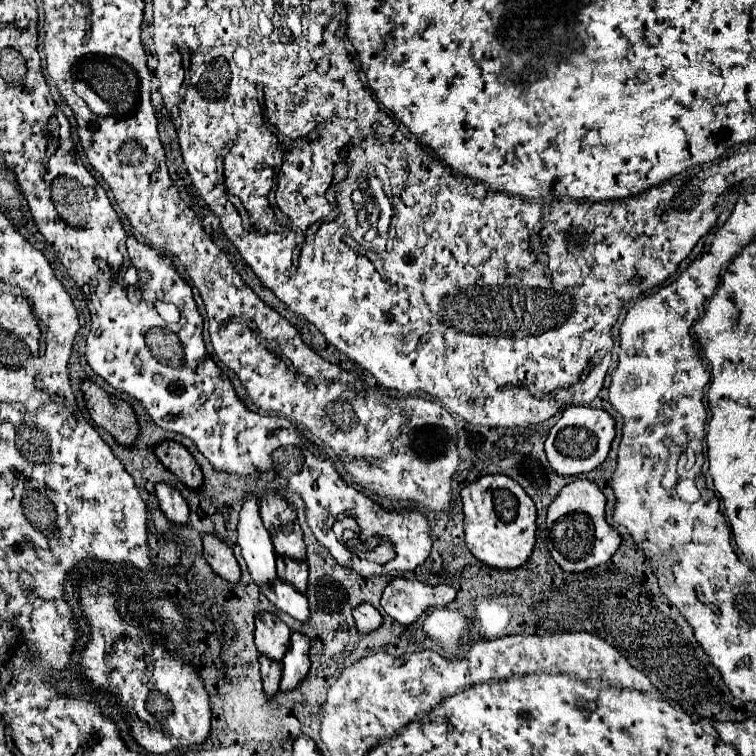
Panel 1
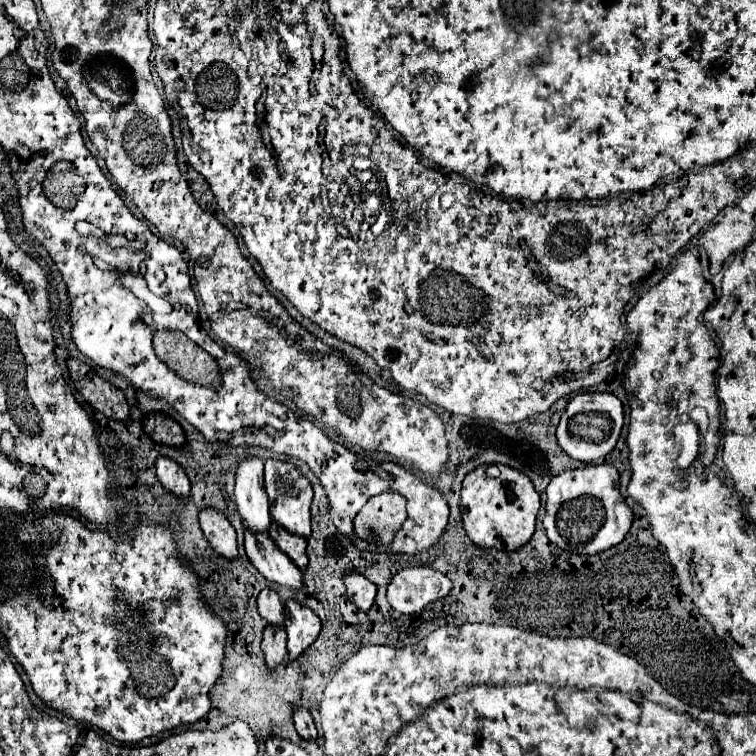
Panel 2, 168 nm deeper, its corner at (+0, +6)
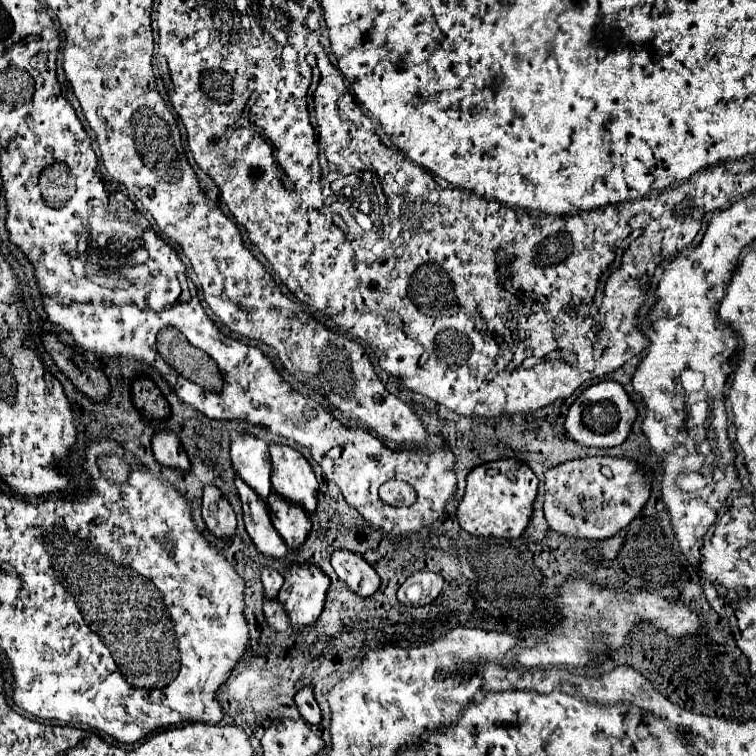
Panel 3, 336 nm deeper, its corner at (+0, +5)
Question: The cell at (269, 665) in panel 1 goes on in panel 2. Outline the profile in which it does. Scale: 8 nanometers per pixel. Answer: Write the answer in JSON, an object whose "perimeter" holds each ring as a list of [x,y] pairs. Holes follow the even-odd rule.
{"perimeter":[[[266,626],[264,628],[264,640],[262,640],[262,652],[266,656],[266,664],[274,668],[284,660],[286,652],[286,630],[284,626]]]}

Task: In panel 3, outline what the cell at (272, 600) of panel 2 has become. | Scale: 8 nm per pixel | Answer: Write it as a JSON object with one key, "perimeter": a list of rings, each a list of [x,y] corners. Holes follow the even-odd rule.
{"perimeter":[[[262,569],[262,583],[264,583],[264,597],[276,599],[276,595],[282,587],[282,575],[272,569]]]}

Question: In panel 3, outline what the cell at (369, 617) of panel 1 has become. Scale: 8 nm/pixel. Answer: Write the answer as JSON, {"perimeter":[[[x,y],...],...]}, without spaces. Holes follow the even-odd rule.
{"perimeter":[[[336,551],[332,555],[332,567],[336,575],[360,597],[370,597],[380,587],[380,577],[376,571],[356,553]]]}

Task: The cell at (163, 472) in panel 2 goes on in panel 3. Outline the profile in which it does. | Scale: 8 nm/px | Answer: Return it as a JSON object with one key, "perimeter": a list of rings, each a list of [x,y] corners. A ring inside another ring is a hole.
{"perimeter":[[[158,433],[152,439],[152,451],[154,457],[160,465],[164,467],[172,467],[172,469],[180,469],[184,473],[190,471],[190,463],[186,457],[186,451],[180,447],[180,439],[176,439],[176,435],[172,433]]]}

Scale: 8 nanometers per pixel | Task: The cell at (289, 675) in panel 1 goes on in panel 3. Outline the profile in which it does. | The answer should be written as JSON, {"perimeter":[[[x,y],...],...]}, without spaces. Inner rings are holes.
{"perimeter":[[[292,567],[284,573],[284,585],[280,589],[278,601],[282,603],[290,625],[294,631],[312,627],[320,617],[324,595],[330,579],[316,571],[316,567]]]}

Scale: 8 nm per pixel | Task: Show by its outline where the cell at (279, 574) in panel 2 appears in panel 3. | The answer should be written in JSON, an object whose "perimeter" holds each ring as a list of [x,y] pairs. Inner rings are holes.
{"perimeter":[[[236,479],[236,489],[242,501],[244,525],[256,551],[272,559],[284,559],[288,555],[288,547],[280,539],[280,535],[276,535],[276,529],[268,519],[266,503],[262,499],[256,499],[254,491],[248,489],[246,483],[240,483],[240,479]]]}

